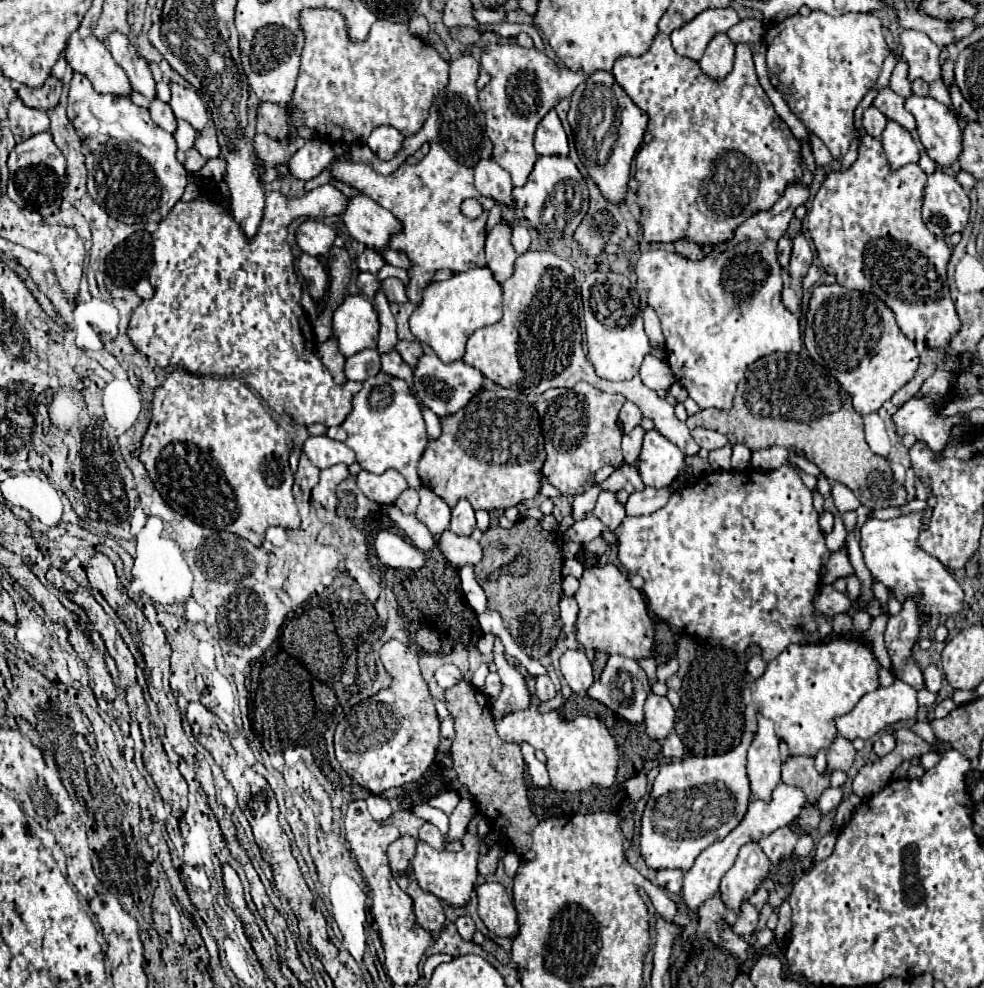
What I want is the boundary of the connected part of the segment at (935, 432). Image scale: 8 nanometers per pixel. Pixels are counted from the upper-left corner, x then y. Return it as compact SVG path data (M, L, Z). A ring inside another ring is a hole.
M926 398L922 400L908 400L894 416L898 434L912 432L916 440L926 442L934 452L942 450L950 438L950 430L954 424L964 422L964 416L940 418L940 410L936 410Z

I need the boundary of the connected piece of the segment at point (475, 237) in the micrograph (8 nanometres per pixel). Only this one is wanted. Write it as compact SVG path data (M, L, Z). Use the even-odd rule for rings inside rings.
M432 142L430 152L418 164L404 162L390 176L376 174L372 166L368 166L366 162L354 162L344 158L330 162L326 170L338 182L352 186L360 194L372 198L400 220L402 230L398 234L392 234L388 244L396 252L404 252L410 260L410 268L408 268L410 284L406 286L406 294L412 304L418 306L422 302L422 292L432 282L438 270L448 268L454 274L460 274L478 266L486 266L486 254L484 254L486 220L490 208L494 206L494 200L484 198L474 188L472 168L456 162L440 144ZM466 198L476 198L484 208L482 216L478 216L476 220L470 220L460 212L460 204Z

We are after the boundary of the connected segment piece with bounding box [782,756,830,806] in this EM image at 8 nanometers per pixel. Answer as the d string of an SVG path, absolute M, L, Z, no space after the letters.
M790 756L782 764L782 782L804 788L812 806L818 804L818 798L830 786L830 778L816 772L814 758L806 758L806 756Z

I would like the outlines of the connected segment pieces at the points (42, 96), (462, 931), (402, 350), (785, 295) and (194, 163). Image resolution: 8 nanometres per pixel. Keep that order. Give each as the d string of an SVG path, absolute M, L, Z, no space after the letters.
M50 76L42 88L20 86L20 88L18 88L18 96L20 96L22 102L24 102L26 106L30 106L30 108L48 110L50 106L56 106L56 104L58 104L58 100L60 100L60 90L62 90L62 82L56 80L54 76Z
M460 916L454 924L456 924L456 928L458 928L458 934L460 934L466 942L470 942L472 936L474 936L474 922L472 922L472 918L470 918L470 916Z
M402 340L402 342L398 342L396 346L394 346L394 350L402 356L402 360L408 364L408 366L416 366L416 362L420 360L420 354L424 354L422 352L422 346L420 346L420 342L406 342L406 340Z
M784 288L782 290L782 302L784 306L792 313L800 310L800 301L796 293L790 288Z
M186 152L186 162L184 168L192 174L196 174L198 170L202 170L206 166L206 158L200 156L200 152Z

